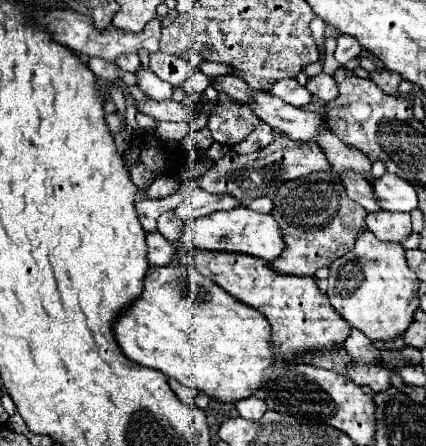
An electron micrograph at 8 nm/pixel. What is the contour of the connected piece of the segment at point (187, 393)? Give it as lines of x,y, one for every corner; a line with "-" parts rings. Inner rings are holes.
168,378
168,384
170,384
170,388
174,390
174,394
184,402
184,404
194,404
194,400
196,400
196,396
198,396
198,390
194,390
194,388
188,388
188,386
184,386
184,384
180,384
178,380
174,380
174,378

